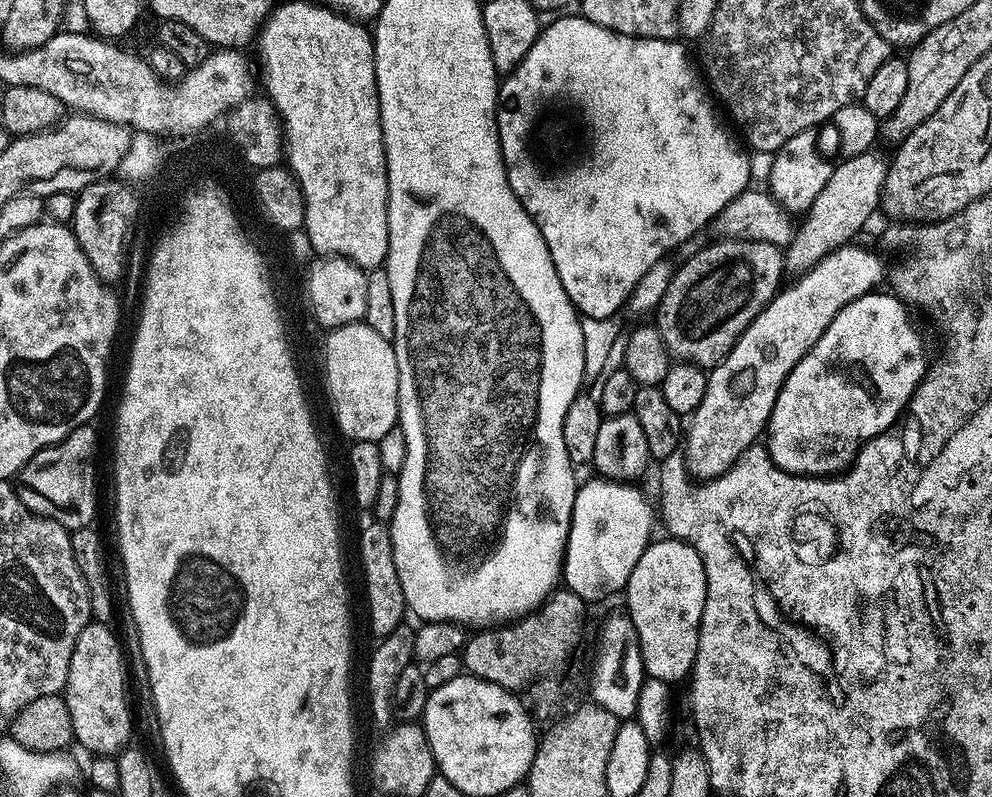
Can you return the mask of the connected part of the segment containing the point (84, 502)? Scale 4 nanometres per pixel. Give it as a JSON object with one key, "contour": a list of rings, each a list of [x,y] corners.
{"contour":[[[92,426],[76,428],[60,441],[59,444],[51,444],[49,448],[38,450],[30,462],[20,469],[18,481],[15,485],[16,496],[21,503],[38,516],[43,516],[45,520],[53,520],[69,530],[87,528],[93,523],[96,516],[96,432]]]}

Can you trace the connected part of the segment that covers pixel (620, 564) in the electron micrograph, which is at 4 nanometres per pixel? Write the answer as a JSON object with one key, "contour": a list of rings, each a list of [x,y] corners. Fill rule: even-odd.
{"contour":[[[595,478],[579,485],[574,498],[572,525],[568,531],[566,559],[562,569],[562,580],[567,591],[578,594],[586,602],[604,600],[615,592],[623,593],[628,587],[628,579],[642,558],[645,548],[650,543],[652,532],[652,514],[648,510],[649,501],[643,491],[637,490],[624,482],[611,482],[605,478]]]}

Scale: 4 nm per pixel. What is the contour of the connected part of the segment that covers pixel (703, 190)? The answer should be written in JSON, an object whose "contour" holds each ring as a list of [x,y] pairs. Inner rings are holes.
{"contour":[[[565,14],[560,21],[539,33],[529,52],[512,72],[503,77],[499,85],[496,125],[508,181],[514,194],[538,226],[550,250],[554,270],[558,270],[558,278],[581,317],[604,319],[617,315],[621,311],[619,308],[627,302],[628,295],[635,290],[636,283],[652,267],[656,268],[668,256],[667,252],[671,248],[686,243],[695,232],[702,231],[704,227],[708,228],[725,206],[749,187],[749,153],[743,147],[740,149],[732,141],[731,134],[720,125],[720,120],[716,117],[717,105],[701,73],[692,69],[683,46],[676,43],[675,39],[647,40],[646,37],[618,34],[590,22],[585,16]]]}

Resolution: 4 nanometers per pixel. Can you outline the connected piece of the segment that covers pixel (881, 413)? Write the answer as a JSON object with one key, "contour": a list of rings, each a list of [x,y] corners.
{"contour":[[[873,290],[847,304],[834,322],[830,322],[822,338],[818,338],[816,345],[804,355],[802,362],[790,370],[774,402],[766,429],[766,447],[776,467],[783,472],[817,478],[843,473],[867,440],[885,435],[916,395],[916,386],[926,371],[924,344],[908,317],[909,309],[904,301],[895,294],[880,291]]]}

